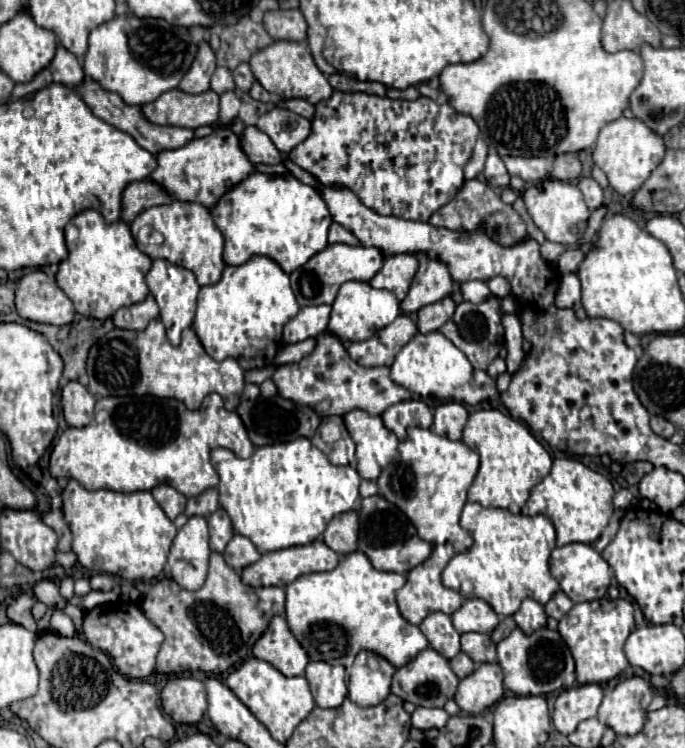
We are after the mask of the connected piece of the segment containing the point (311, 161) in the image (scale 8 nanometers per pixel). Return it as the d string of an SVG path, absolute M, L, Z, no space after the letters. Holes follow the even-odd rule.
M336 90L328 100L316 104L310 136L298 144L288 154L288 158L316 176L324 186L352 190L364 206L376 210L382 216L400 216L406 220L428 222L430 216L448 200L452 200L452 196L456 196L456 192L462 188L462 166L472 154L480 130L470 116L456 112L450 104L440 106L434 100L420 96L416 102L412 102L414 110L408 110L406 106L408 104L402 100ZM426 104L430 106L430 120L418 122L418 112Z

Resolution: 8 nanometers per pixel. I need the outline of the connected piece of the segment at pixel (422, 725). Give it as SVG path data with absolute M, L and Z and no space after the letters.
M416 708L412 714L412 726L426 732L430 728L444 728L448 718L450 716L442 708Z

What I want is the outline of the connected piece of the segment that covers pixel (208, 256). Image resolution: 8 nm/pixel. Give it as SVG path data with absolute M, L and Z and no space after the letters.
M172 202L168 206L154 206L138 214L130 228L137 247L152 260L164 258L172 264L180 264L192 270L200 286L216 284L220 280L222 270L226 266L222 260L224 238L214 226L210 210L206 206L196 202Z

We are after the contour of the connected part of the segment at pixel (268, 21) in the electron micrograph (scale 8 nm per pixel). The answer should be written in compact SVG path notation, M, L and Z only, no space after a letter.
M272 10L264 14L264 28L274 40L306 40L306 20L300 10Z

